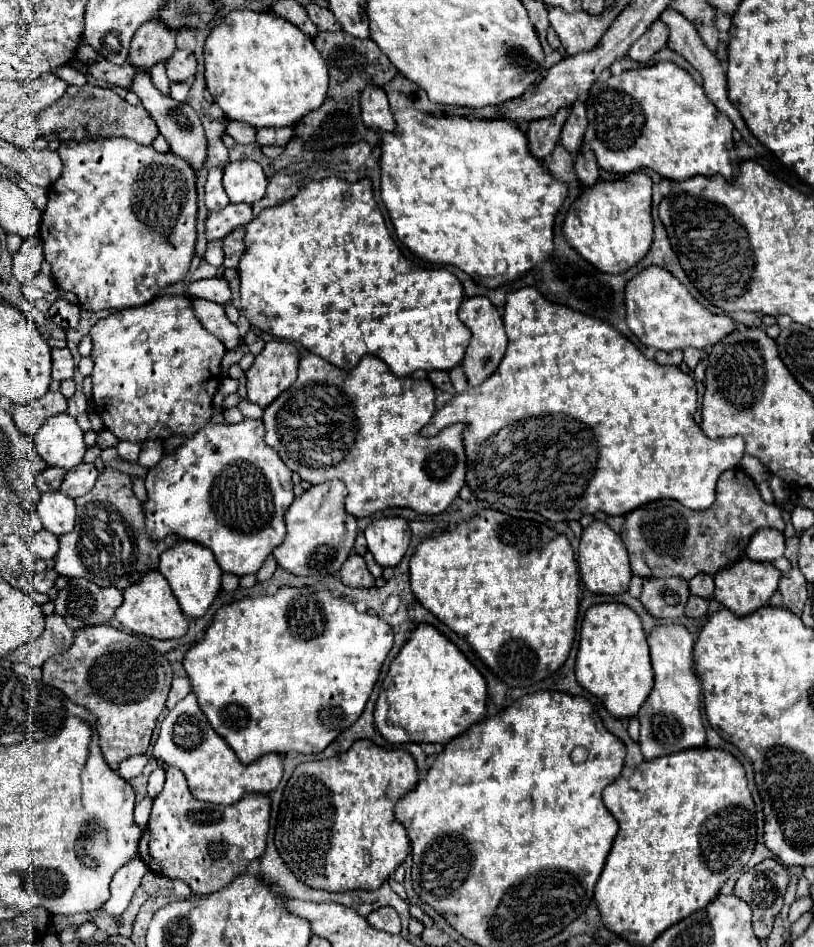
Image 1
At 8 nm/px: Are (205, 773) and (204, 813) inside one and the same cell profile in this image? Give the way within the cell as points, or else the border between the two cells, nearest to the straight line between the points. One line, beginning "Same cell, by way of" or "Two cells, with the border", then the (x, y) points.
Two cells, with the border (167, 767), (175, 766), (179, 768), (186, 777), (190, 792), (194, 795), (194, 798), (202, 802), (230, 805), (235, 804), (249, 793), (268, 795)

